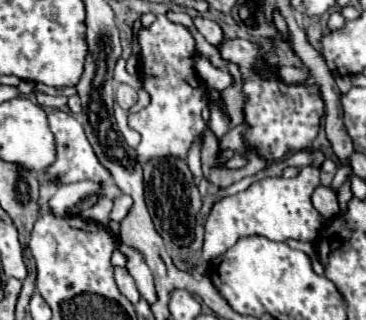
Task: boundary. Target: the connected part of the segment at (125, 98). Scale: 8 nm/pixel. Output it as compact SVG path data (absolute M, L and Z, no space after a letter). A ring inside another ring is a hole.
M124 83L116 87L116 101L118 101L118 105L120 105L124 111L128 111L128 109L136 103L136 99L138 99L136 89L132 89L132 87L124 85Z

